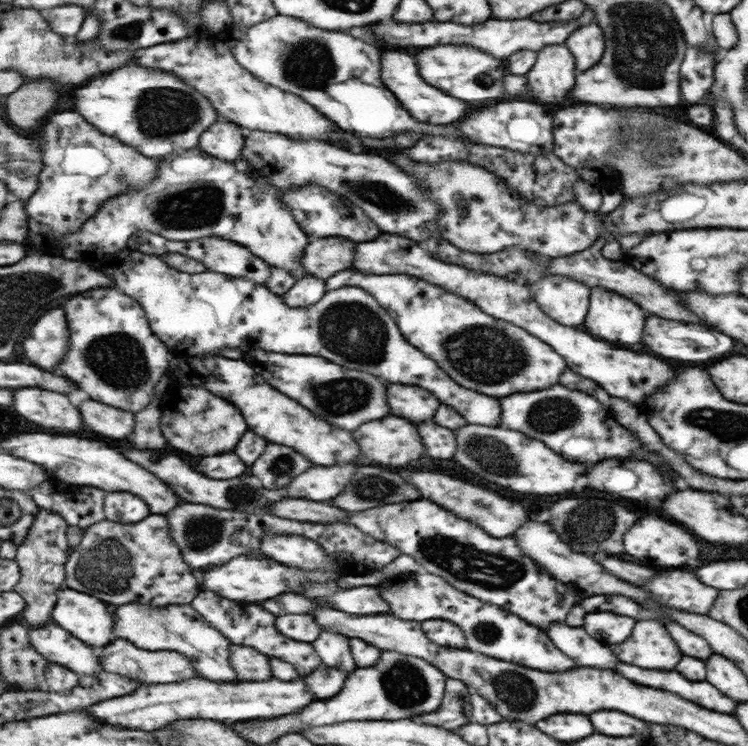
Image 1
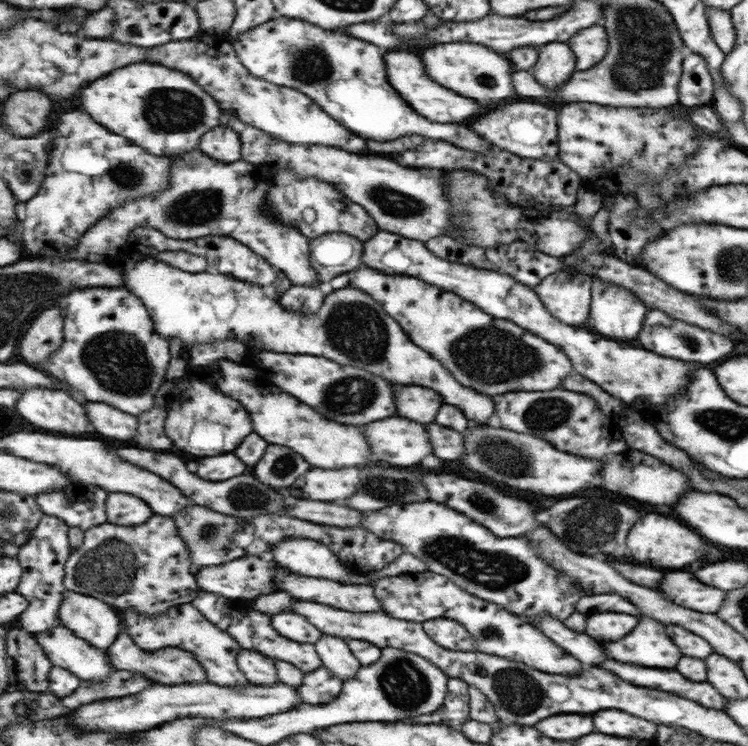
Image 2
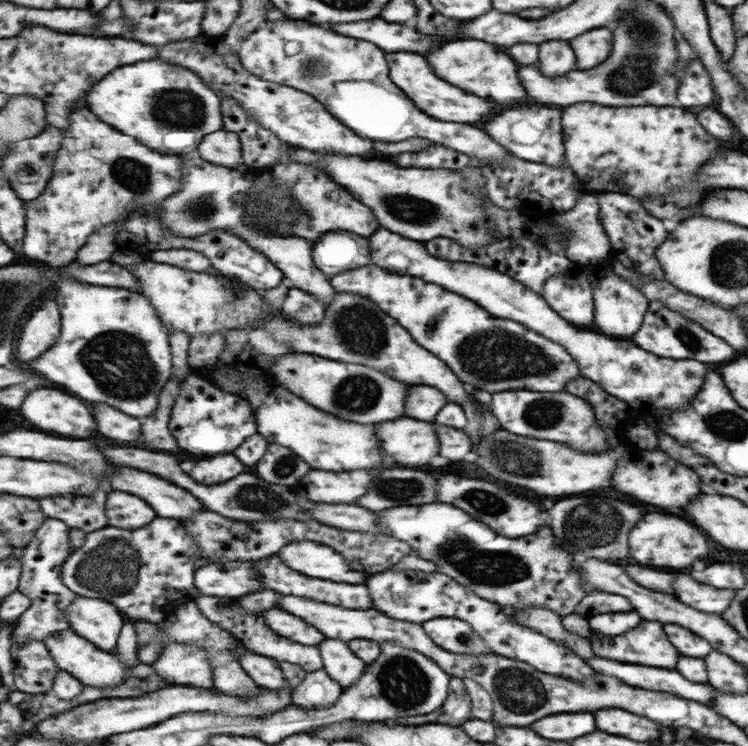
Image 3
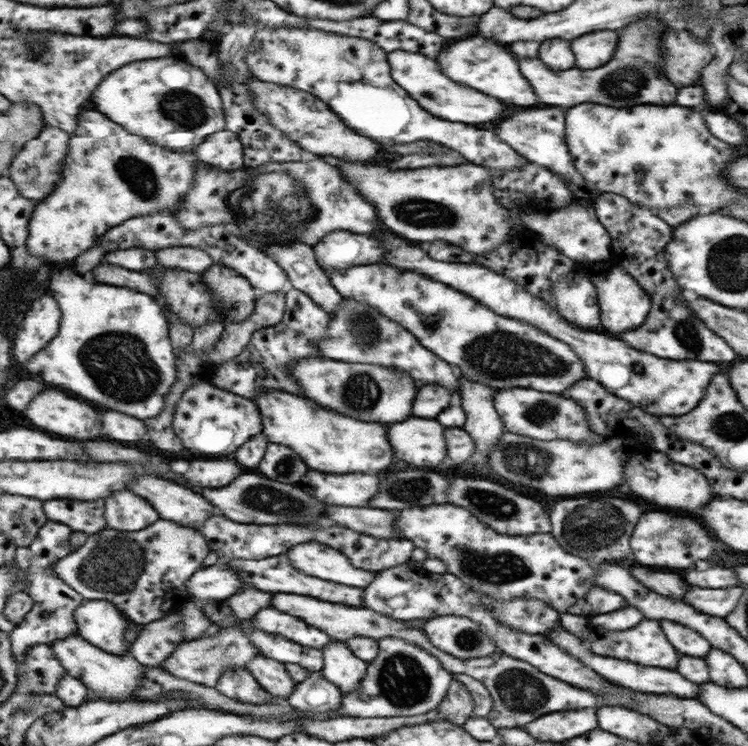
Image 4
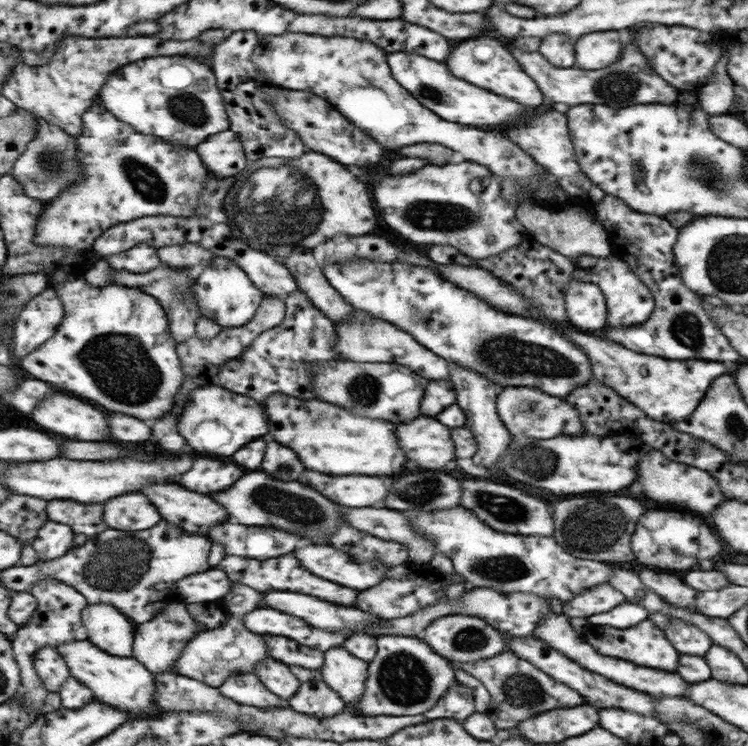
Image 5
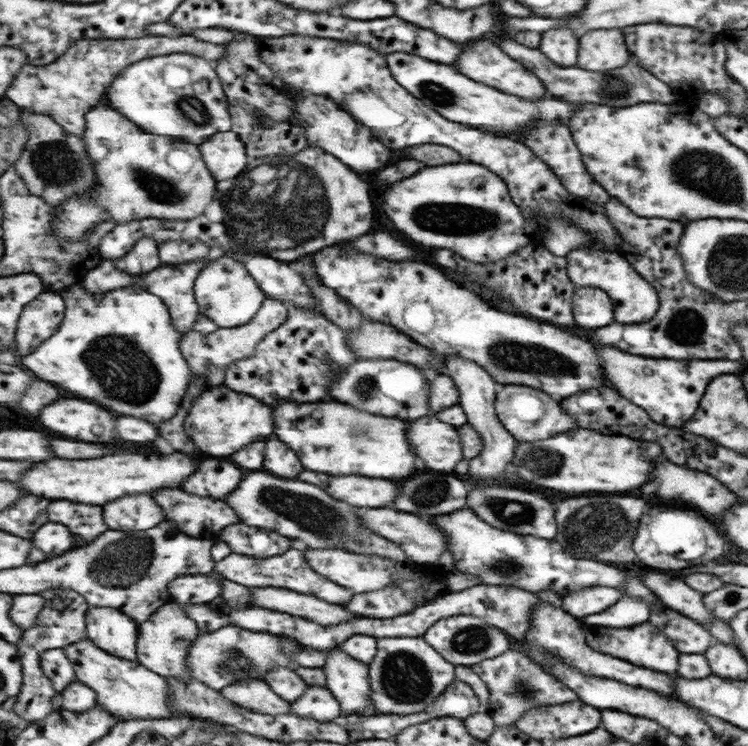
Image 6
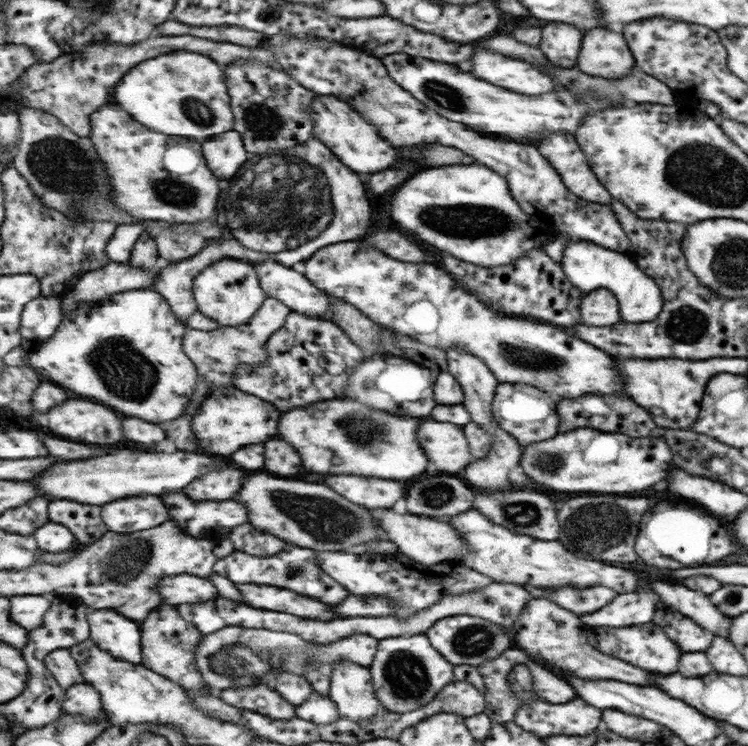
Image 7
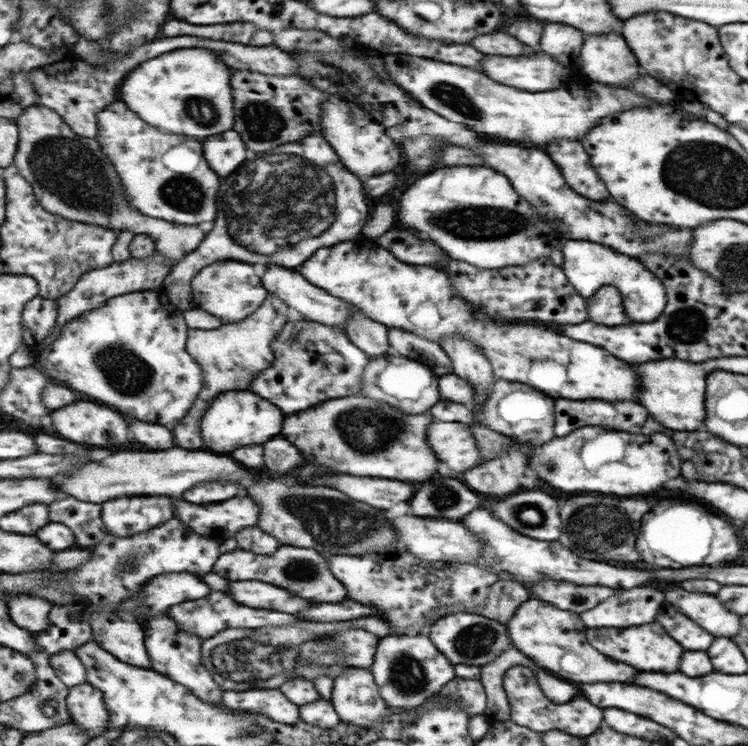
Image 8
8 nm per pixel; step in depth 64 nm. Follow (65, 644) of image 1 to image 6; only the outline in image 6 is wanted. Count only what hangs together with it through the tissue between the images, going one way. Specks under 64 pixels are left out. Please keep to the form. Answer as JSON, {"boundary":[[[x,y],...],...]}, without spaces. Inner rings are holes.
{"boundary":[[[91,639],[66,646],[67,656],[72,660],[78,680],[95,689],[98,704],[104,710],[121,720],[169,720],[169,718],[193,718],[196,714],[179,711],[174,707],[174,698],[170,696],[170,682],[166,677],[149,670],[138,660],[127,660],[105,652]]]}

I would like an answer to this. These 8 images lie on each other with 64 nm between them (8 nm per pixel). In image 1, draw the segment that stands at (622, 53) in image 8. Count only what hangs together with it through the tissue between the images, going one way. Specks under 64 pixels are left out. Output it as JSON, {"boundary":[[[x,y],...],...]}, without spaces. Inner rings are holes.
{"boundary":[[[595,22],[580,26],[564,42],[565,46],[571,46],[571,54],[575,57],[575,66],[580,71],[593,68],[595,60],[601,60],[605,50],[605,36],[601,27]]]}

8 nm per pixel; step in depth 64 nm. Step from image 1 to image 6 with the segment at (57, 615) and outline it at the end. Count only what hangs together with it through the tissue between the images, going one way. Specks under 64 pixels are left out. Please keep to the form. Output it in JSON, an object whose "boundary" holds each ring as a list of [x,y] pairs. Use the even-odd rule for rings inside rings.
{"boundary":[[[90,607],[86,612],[88,638],[105,652],[127,660],[138,660],[137,624],[111,607]]]}

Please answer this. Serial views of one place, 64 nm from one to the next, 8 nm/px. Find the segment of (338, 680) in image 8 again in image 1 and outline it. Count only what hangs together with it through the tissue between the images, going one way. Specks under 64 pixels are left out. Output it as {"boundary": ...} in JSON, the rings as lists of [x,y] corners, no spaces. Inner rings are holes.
{"boundary":[[[321,630],[319,636],[311,642],[311,646],[315,646],[315,652],[325,666],[339,669],[346,674],[357,668],[353,657],[349,656],[347,638],[333,630]]]}

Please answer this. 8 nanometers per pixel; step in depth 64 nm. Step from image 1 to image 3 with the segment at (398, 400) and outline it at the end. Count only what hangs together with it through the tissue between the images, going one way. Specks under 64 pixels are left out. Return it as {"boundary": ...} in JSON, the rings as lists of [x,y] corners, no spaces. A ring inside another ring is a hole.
{"boundary":[[[411,386],[405,400],[405,416],[423,422],[434,422],[435,415],[447,403],[442,392],[431,386]]]}

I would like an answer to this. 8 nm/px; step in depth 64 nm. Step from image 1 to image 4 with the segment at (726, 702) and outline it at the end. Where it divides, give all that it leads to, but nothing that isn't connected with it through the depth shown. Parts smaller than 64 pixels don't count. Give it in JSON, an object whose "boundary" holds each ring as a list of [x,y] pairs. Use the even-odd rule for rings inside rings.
{"boundary":[[[557,626],[547,638],[551,638],[551,642],[555,642],[555,646],[563,646],[563,650],[567,650],[567,654],[575,654],[575,658],[579,658],[585,666],[591,666],[591,670],[595,670],[597,674],[603,674],[603,678],[607,678],[607,680],[611,680],[611,682],[615,682],[619,686],[625,686],[625,688],[631,688],[631,690],[637,690],[637,692],[647,692],[647,694],[675,694],[679,698],[697,698],[699,686],[683,680],[677,672],[659,670],[659,668],[647,668],[647,666],[635,666],[631,662],[623,662],[623,660],[615,660],[615,658],[605,658],[605,656],[591,654],[581,644],[579,638],[571,636],[561,626]]]}

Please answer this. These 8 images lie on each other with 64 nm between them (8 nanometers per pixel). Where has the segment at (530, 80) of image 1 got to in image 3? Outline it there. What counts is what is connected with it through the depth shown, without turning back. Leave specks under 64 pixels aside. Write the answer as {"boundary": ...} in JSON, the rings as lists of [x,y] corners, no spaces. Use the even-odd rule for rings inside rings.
{"boundary":[[[545,41],[538,45],[539,58],[536,60],[539,72],[543,76],[563,76],[565,72],[573,70],[573,64],[577,62],[573,58],[572,48],[569,42]]]}

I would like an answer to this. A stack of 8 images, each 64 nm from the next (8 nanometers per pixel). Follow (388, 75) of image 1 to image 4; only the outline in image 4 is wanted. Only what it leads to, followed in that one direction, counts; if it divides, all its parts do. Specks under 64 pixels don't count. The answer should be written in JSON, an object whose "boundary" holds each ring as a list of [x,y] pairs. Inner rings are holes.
{"boundary":[[[391,52],[391,66],[390,74],[394,81],[411,98],[415,99],[415,102],[419,102],[419,106],[423,110],[427,110],[429,114],[435,114],[435,118],[441,118],[441,120],[449,120],[449,122],[463,122],[463,124],[473,124],[473,122],[493,122],[493,120],[499,120],[499,118],[505,118],[511,110],[497,102],[497,98],[493,98],[487,94],[483,94],[479,90],[471,90],[467,86],[461,86],[461,84],[455,84],[451,80],[447,80],[437,64],[421,54],[413,54],[413,52]]]}

